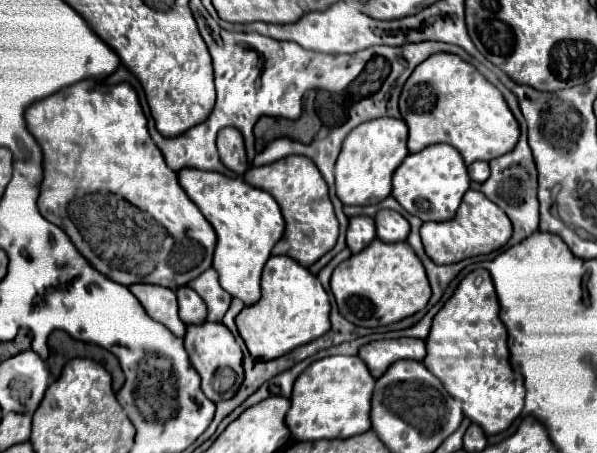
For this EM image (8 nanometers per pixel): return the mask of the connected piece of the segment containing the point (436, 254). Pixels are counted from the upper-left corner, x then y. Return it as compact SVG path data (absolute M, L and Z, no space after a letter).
M467 190L463 196L463 202L455 214L455 218L447 222L425 222L421 226L421 240L425 246L425 252L435 264L451 264L461 262L469 256L489 254L493 250L503 248L511 238L511 222L503 210L497 208L483 192Z

